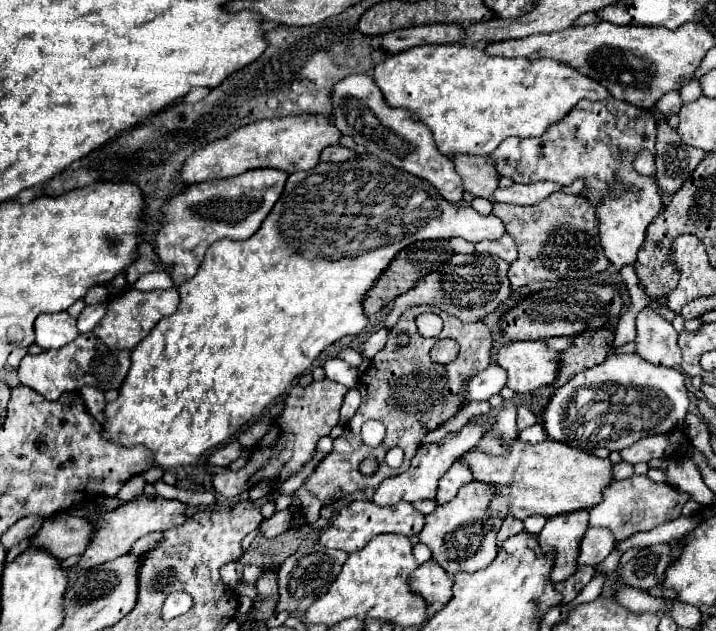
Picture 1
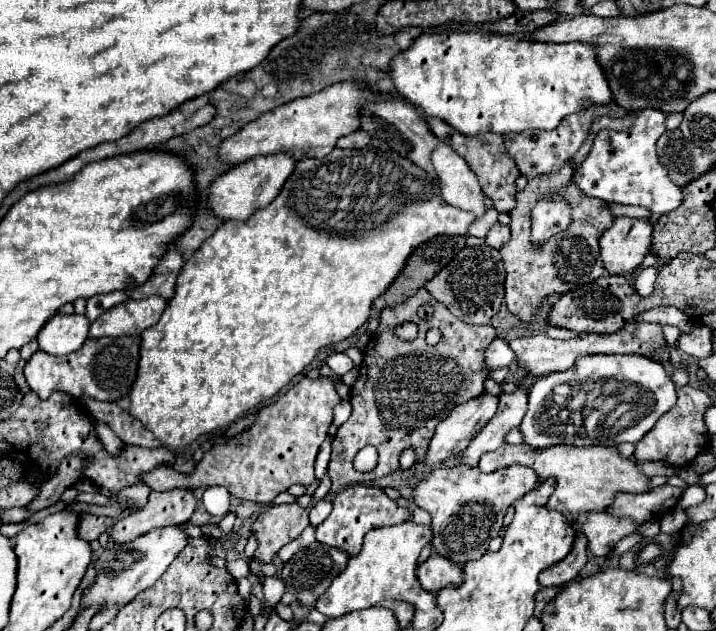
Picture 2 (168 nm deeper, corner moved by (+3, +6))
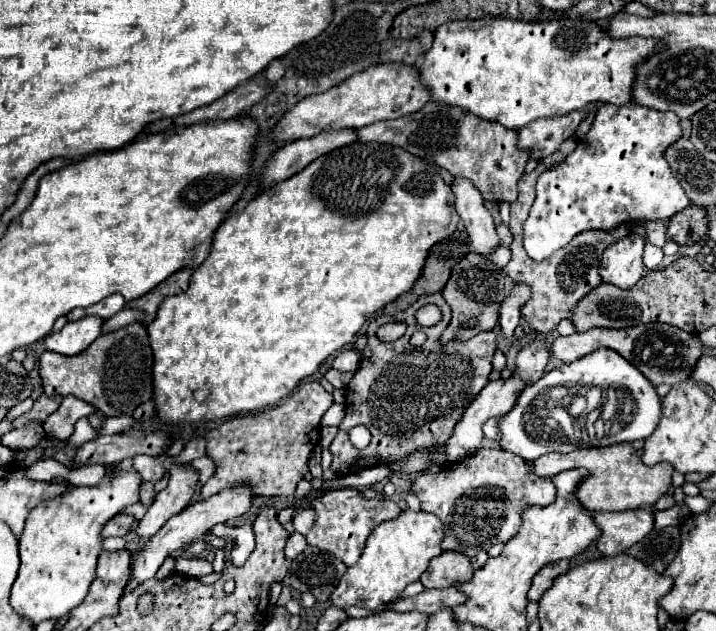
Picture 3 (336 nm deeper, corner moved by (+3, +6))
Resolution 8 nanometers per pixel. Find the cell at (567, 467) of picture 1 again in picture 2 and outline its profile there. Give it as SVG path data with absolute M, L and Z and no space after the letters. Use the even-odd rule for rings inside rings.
M526 443L522 445L506 445L504 449L496 449L492 453L482 455L478 467L482 471L496 471L508 465L520 463L538 473L540 481L548 477L556 477L556 491L548 501L548 509L560 511L568 517L576 517L582 511L606 511L616 493L644 493L650 491L650 477L646 477L638 465L630 459L624 459L616 447L570 447L558 445L550 449L530 449Z

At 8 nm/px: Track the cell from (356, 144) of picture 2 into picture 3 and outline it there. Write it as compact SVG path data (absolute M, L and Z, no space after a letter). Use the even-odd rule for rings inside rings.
M428 101L420 111L412 115L378 121L358 129L356 133L358 141L362 143L390 143L404 147L416 157L436 161L452 175L470 179L480 189L484 199L494 203L514 203L518 197L516 183L524 173L528 153L516 149L516 135L518 131L506 129L504 125L482 121L480 117L470 117L470 113L462 113L462 109L450 109L450 105L438 105L434 101Z

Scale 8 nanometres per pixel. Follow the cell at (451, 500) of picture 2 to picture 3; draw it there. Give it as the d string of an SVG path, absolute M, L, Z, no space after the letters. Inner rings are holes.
M478 449L466 461L448 465L438 473L422 471L410 485L410 491L420 499L422 511L436 515L444 523L442 551L456 551L474 559L480 551L488 551L494 543L508 541L522 523L522 511L530 505L550 505L556 497L556 487L550 477L534 475L522 457L504 449Z

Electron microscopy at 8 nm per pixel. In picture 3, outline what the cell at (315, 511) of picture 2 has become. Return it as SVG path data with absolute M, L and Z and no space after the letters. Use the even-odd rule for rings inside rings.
M306 507L298 515L294 515L294 531L306 535L314 527L314 519L316 519L316 511L312 507Z

